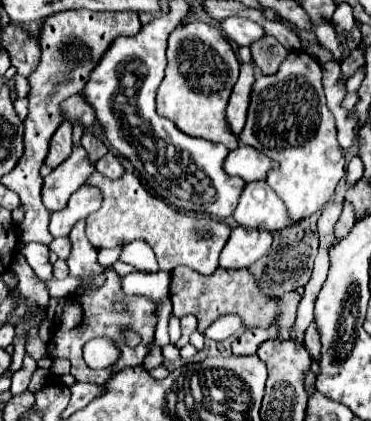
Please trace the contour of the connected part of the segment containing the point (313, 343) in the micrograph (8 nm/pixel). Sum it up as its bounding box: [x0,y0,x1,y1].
[304,321,322,375]

